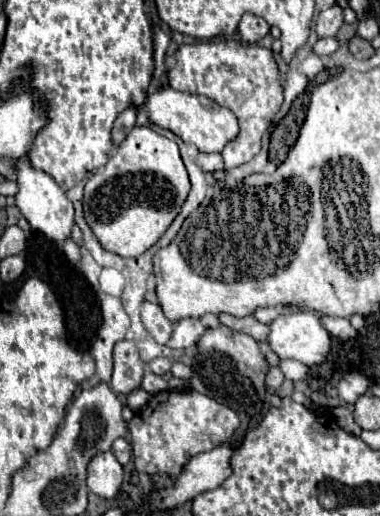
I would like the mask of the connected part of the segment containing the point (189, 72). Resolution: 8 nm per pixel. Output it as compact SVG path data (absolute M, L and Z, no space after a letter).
M240 40L184 44L176 52L176 66L168 72L168 80L174 90L204 94L238 116L240 134L222 150L226 170L250 162L260 152L260 138L282 104L282 84L272 50Z

